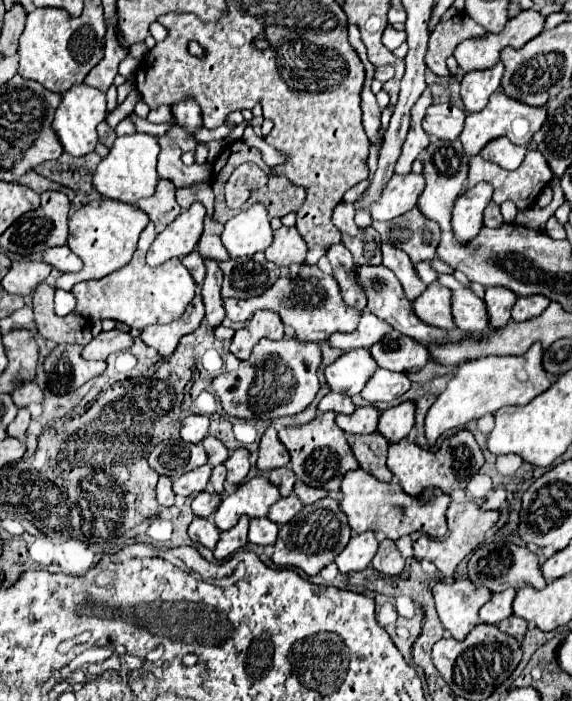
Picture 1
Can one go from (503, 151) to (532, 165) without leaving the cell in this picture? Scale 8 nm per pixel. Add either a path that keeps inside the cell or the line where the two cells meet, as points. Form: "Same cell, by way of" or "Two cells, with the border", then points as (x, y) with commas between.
Two cells, with the border (479, 154), (485, 160), (499, 165), (503, 170), (513, 171), (521, 166), (531, 147)

